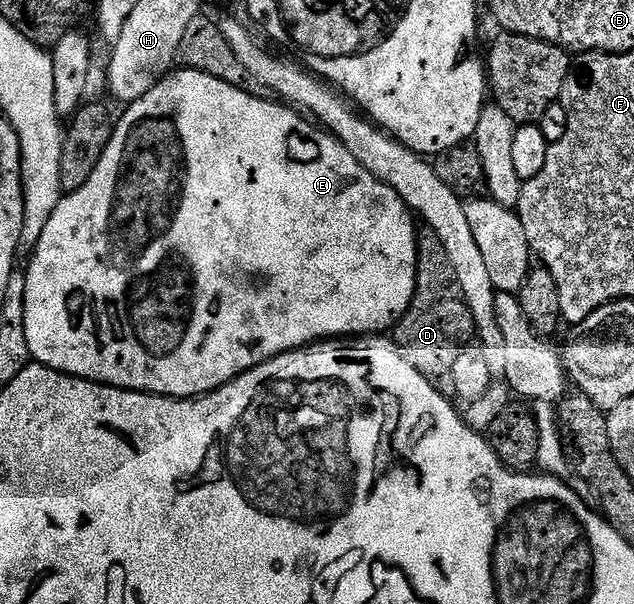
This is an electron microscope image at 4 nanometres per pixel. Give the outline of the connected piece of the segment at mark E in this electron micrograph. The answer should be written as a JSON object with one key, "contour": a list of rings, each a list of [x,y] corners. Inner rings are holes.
{"contour":[[[176,68],[164,75],[150,92],[146,92],[138,101],[131,103],[124,115],[119,115],[112,131],[112,139],[102,156],[98,160],[98,168],[90,172],[90,180],[82,184],[82,188],[65,193],[60,199],[58,208],[54,208],[54,216],[42,228],[42,236],[36,245],[35,254],[31,255],[29,266],[26,266],[24,279],[26,280],[26,300],[24,301],[24,315],[26,316],[26,344],[29,355],[39,365],[48,366],[51,370],[57,370],[63,374],[70,374],[73,378],[86,378],[90,382],[100,382],[103,386],[117,386],[120,390],[138,390],[141,394],[163,394],[169,398],[199,398],[202,394],[225,386],[239,374],[253,370],[256,366],[285,354],[291,350],[299,350],[302,346],[310,346],[313,342],[339,338],[341,336],[363,336],[384,332],[387,328],[395,327],[400,321],[401,314],[408,311],[412,297],[416,295],[416,260],[418,257],[418,245],[416,246],[416,226],[414,215],[408,205],[386,184],[382,184],[350,152],[341,142],[332,137],[327,130],[313,124],[303,113],[297,112],[291,105],[281,104],[276,100],[257,98],[255,93],[239,86],[232,86],[228,82],[218,80],[201,70],[189,70]]]}

